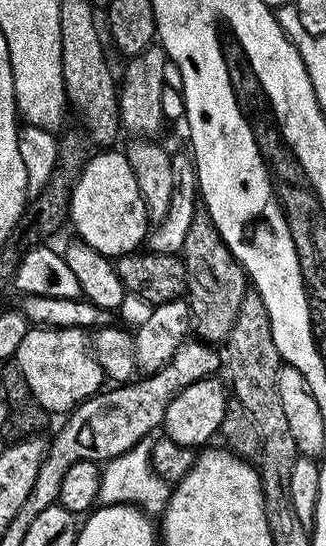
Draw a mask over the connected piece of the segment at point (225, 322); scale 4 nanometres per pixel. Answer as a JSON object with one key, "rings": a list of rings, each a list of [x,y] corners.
{"rings":[[[203,210],[198,211],[192,221],[190,235],[187,236],[181,256],[185,263],[187,304],[194,318],[195,330],[199,332],[198,337],[210,345],[219,346],[219,343],[222,345],[232,337],[242,305],[249,296],[248,275],[241,265],[235,261],[233,253],[230,252],[222,237],[219,236],[219,230],[215,228],[214,222],[210,220],[208,213]]]}

